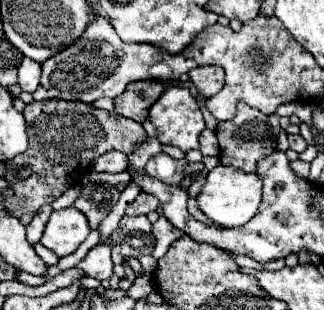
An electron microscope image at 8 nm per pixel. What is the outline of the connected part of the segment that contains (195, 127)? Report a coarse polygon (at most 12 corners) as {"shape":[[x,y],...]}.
{"shape":[[171,85],[149,109],[163,145],[199,149],[195,97]]}

